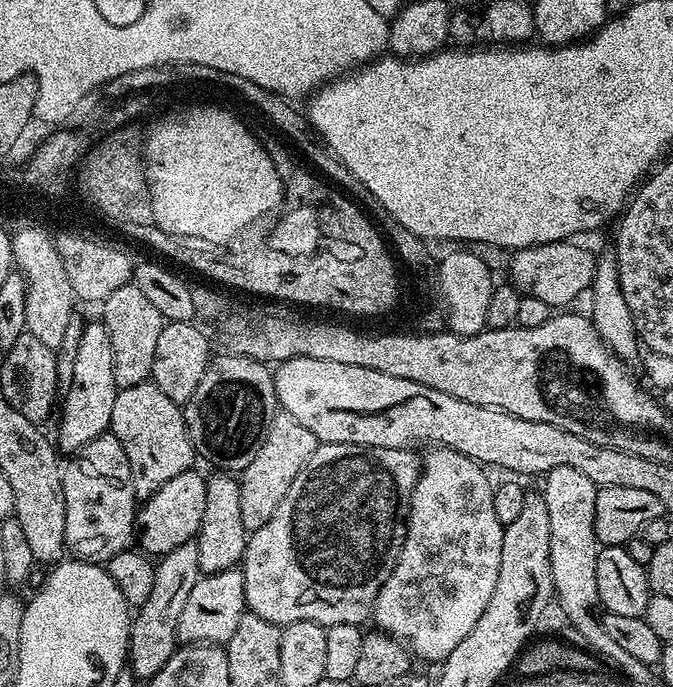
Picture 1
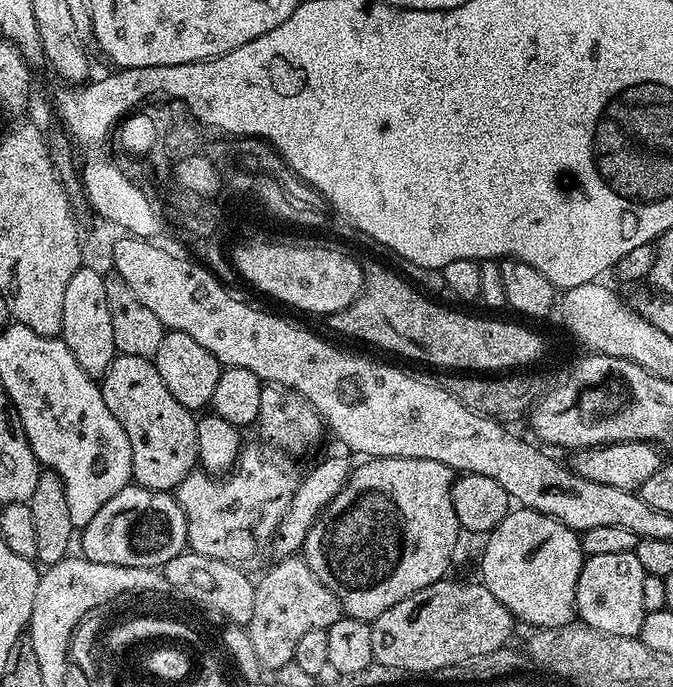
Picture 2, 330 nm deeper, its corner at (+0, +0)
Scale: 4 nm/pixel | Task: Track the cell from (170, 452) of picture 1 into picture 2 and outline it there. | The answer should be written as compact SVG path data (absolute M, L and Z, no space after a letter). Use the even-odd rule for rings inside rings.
M117 355L111 366L104 371L100 393L110 406L110 414L118 418L122 430L126 430L126 438L130 438L130 454L132 455L132 478L142 488L155 492L172 492L197 467L196 458L196 421L197 417L189 409L184 408L170 390L166 390L166 382L162 382L162 374L158 374L155 363L147 356Z

